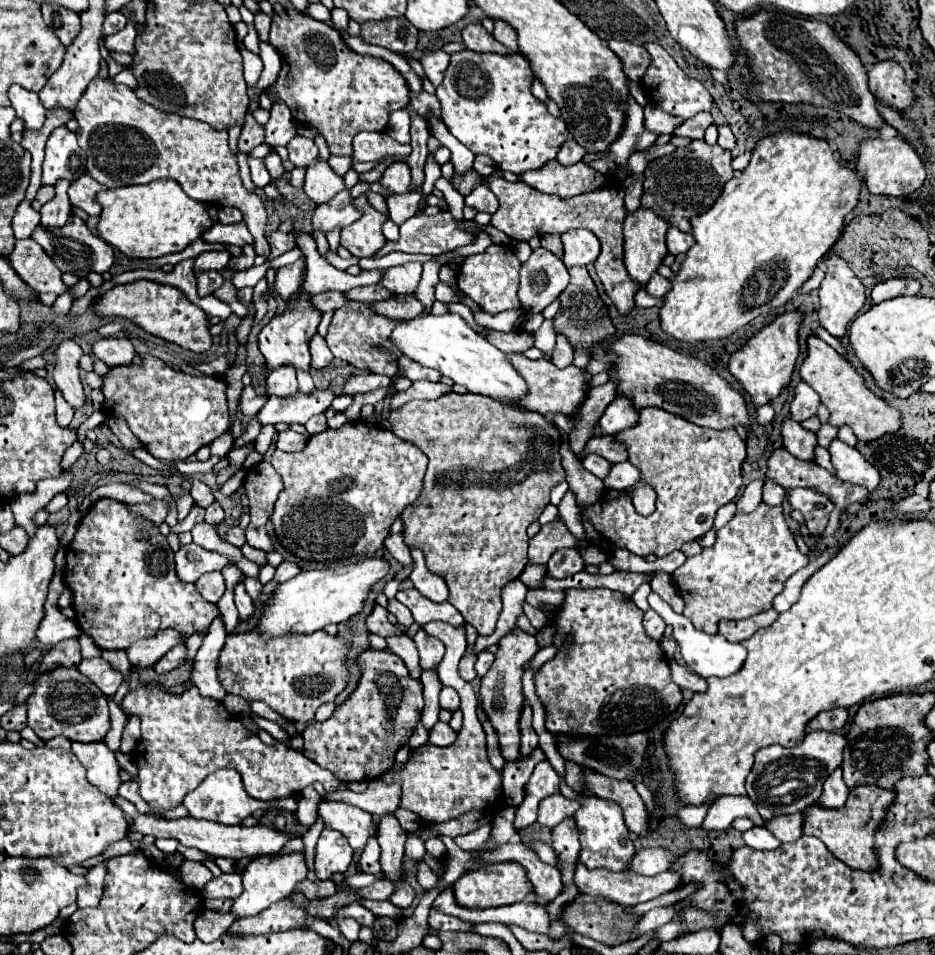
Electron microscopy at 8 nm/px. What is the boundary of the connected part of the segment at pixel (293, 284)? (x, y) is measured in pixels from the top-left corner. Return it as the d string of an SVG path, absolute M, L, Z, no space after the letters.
M301 256L295 264L277 268L275 282L273 282L273 290L283 300L289 300L295 294L295 290L299 290L299 284L303 280L303 274L305 274L305 256Z

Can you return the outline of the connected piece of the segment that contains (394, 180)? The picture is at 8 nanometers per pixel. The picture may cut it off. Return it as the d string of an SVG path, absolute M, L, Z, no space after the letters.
M393 162L384 171L379 182L383 188L390 190L393 194L403 194L411 184L411 170L405 162Z

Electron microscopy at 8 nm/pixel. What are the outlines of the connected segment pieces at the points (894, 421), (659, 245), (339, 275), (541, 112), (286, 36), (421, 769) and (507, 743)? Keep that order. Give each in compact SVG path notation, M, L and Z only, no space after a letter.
M809 336L807 340L807 358L799 368L801 378L821 396L821 402L829 408L831 418L829 424L851 426L853 434L859 440L875 440L887 432L895 432L901 426L899 410L887 406L881 398L877 398L865 384L863 378L849 366L849 362L839 356L831 346L827 346L819 336Z
M639 208L625 218L623 226L627 274L633 282L647 286L667 254L665 232L669 224L655 216L653 210Z
M297 233L297 246L306 256L307 276L301 286L301 292L297 294L297 298L293 302L299 302L303 294L315 296L325 290L347 292L355 286L377 284L381 280L383 270L371 270L371 272L361 270L361 274L357 274L357 276L351 276L343 270L337 270L317 252L316 242L310 234Z
M461 50L451 54L445 78L441 86L437 86L435 96L439 98L441 104L443 124L457 140L461 140L473 154L489 156L497 164L497 168L509 170L513 174L523 174L527 170L541 168L547 160L553 160L569 134L565 122L561 118L553 118L547 112L547 106L531 94L531 86L533 86L533 74L529 62L521 54L513 52L505 56L493 52Z
M275 12L271 16L269 44L281 56L281 72L277 74L275 84L265 88L265 94L271 102L285 102L297 124L317 128L319 134L325 136L331 154L351 156L351 142L357 132L383 132L389 114L409 104L409 88L405 78L389 62L349 50L349 46L341 42L341 32L327 22L319 22L301 12Z
M427 622L423 630L435 638L439 638L447 652L443 660L439 662L439 678L445 686L453 686L460 697L460 708L463 712L463 724L457 732L457 740L451 746L435 746L431 742L413 748L409 752L407 762L403 768L391 768L389 772L381 774L375 780L381 780L383 784L401 784L401 800L399 808L411 810L417 814L423 822L445 822L453 818L461 818L463 814L471 810L479 810L483 814L495 814L501 806L499 802L499 788L501 788L501 772L491 766L487 758L487 744L485 744L485 732L477 716L479 701L473 686L463 680L457 672L457 664L461 656L465 654L465 626L451 626L445 622Z
M515 628L511 634L499 640L499 652L495 654L495 662L491 664L489 672L481 680L481 700L487 718L493 722L495 730L499 732L499 744L505 760L519 758L519 714L523 708L523 692L521 692L521 668L523 664L535 656L539 644L535 644L535 636L525 634L523 630Z

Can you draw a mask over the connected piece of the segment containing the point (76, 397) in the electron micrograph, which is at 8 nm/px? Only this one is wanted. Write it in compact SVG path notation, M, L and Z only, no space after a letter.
M63 340L55 344L53 356L53 380L57 390L73 408L83 406L85 392L79 378L79 358L83 356L83 350L73 340Z

